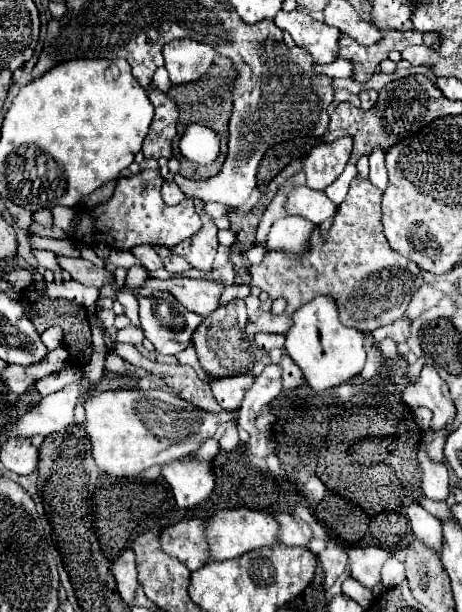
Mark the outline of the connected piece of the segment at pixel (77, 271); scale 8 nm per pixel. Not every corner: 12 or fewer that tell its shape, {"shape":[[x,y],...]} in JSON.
{"shape":[[56,255],[74,281],[100,289],[112,281],[86,259]]}

